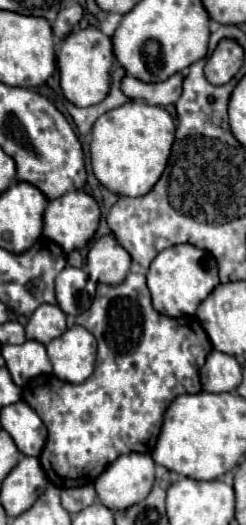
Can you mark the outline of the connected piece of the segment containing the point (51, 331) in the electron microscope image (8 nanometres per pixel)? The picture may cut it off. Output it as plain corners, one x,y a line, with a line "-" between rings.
44,303
40,305
26,325
26,339
34,339
40,343
50,343
66,331
66,315
58,305

